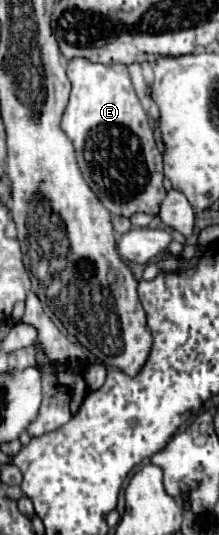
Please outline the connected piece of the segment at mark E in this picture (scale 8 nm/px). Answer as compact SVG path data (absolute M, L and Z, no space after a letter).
M72 58L68 62L68 80L72 92L60 128L74 144L86 184L116 216L130 218L138 212L156 216L166 196L162 186L162 154L128 70Z

